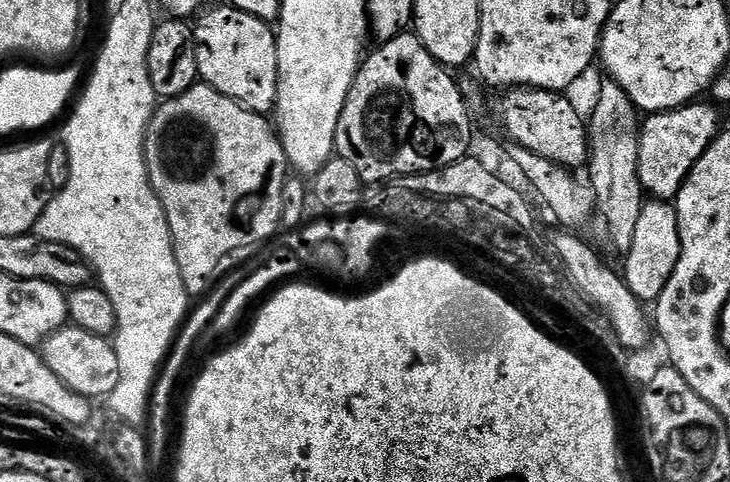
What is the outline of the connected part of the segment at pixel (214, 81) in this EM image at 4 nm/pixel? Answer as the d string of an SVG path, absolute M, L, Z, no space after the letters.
M212 6L195 21L194 31L199 79L251 112L271 113L278 94L278 54L273 25L231 6Z

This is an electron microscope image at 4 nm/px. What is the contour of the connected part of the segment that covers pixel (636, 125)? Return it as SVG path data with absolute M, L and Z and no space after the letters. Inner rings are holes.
M610 78L600 84L596 109L590 116L590 155L586 165L587 183L594 197L594 224L604 231L603 251L627 253L632 242L634 225L646 203L646 193L638 178L638 146L640 145L641 113L635 102Z

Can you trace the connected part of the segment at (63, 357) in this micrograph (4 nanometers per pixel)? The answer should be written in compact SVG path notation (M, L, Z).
M65 326L44 339L42 355L46 366L50 366L61 382L79 396L107 398L114 386L118 386L118 354L111 339Z

